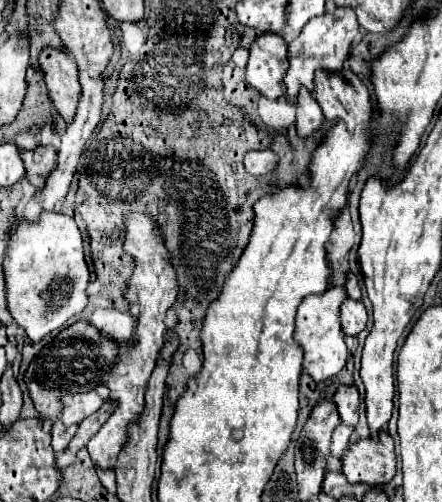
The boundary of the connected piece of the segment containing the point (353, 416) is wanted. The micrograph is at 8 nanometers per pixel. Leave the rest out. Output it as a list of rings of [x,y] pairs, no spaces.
[[[354,384],[346,386],[338,386],[334,398],[332,398],[338,406],[338,414],[342,422],[348,422],[350,426],[358,424],[358,406],[360,406],[360,396],[358,396],[358,388]]]

